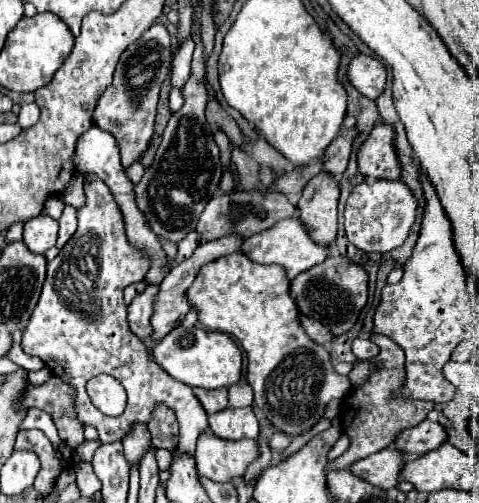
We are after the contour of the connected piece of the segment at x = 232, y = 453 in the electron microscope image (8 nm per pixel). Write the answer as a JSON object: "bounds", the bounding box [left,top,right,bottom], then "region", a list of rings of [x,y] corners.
{"bounds":[195,432,257,482],"region":[[[203,432],[197,440],[195,462],[197,472],[213,482],[231,482],[245,474],[245,468],[257,458],[257,440],[219,440],[211,432]]]}

